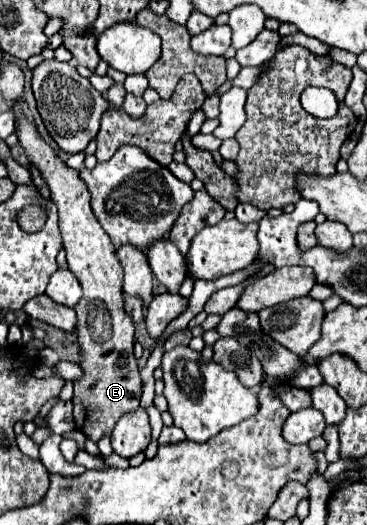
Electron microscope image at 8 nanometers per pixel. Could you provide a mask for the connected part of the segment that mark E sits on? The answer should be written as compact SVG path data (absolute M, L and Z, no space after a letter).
M25 118L17 120L17 136L29 160L41 170L45 182L51 188L51 200L59 208L59 228L67 252L69 270L83 286L83 298L77 302L77 344L81 350L79 366L83 376L73 380L73 418L75 430L81 430L89 440L99 442L103 436L111 436L117 420L139 408L141 398L141 376L139 366L133 356L135 328L131 316L125 312L123 304L123 268L117 260L115 246L103 232L101 224L91 210L91 196L77 170L65 166L57 152L39 136L33 124Z

